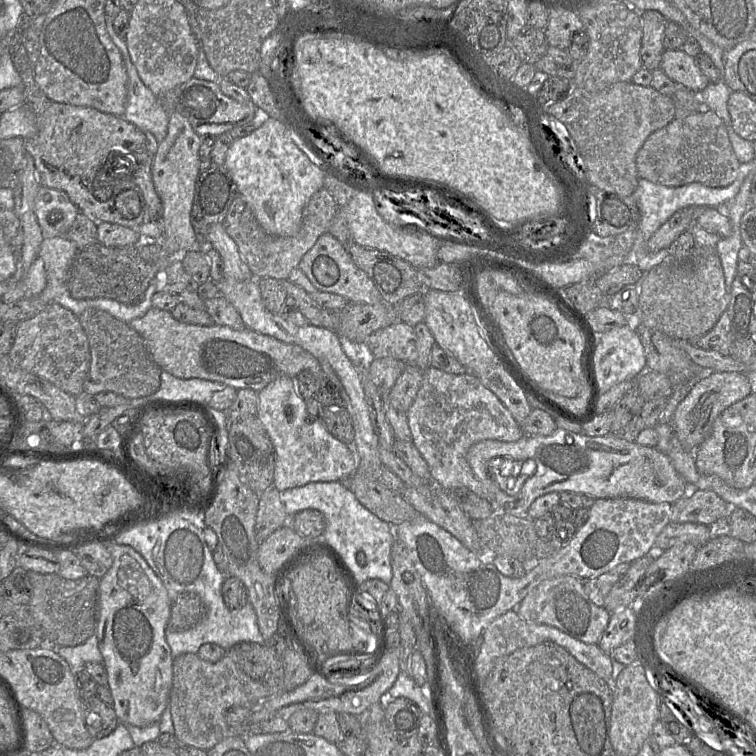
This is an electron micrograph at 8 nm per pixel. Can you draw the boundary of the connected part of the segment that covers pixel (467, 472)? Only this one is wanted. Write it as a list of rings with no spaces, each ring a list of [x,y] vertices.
[[[430,366],[423,373],[407,418],[412,442],[427,462],[434,481],[444,490],[467,488],[492,502],[492,495],[476,478],[466,459],[467,451],[482,440],[515,442],[524,433],[510,411],[475,374],[455,375]]]

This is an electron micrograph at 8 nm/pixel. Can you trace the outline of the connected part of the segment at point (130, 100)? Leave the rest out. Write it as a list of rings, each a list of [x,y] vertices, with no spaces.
[[[106,17],[106,28],[122,54],[128,75],[127,107],[122,117],[143,132],[152,133],[160,143],[167,135],[170,113],[141,80],[127,44],[116,33],[110,17]]]

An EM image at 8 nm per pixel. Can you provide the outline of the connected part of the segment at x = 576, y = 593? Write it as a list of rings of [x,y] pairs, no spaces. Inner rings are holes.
[[[564,575],[544,580],[520,602],[517,613],[528,623],[553,626],[587,644],[597,644],[610,620],[611,612],[593,604],[584,591],[583,581]]]

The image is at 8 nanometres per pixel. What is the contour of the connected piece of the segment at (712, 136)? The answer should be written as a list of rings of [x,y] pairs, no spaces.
[[[702,107],[652,133],[639,150],[636,165],[639,179],[655,184],[680,187],[697,182],[707,187],[725,188],[736,180],[740,162],[722,119]]]

